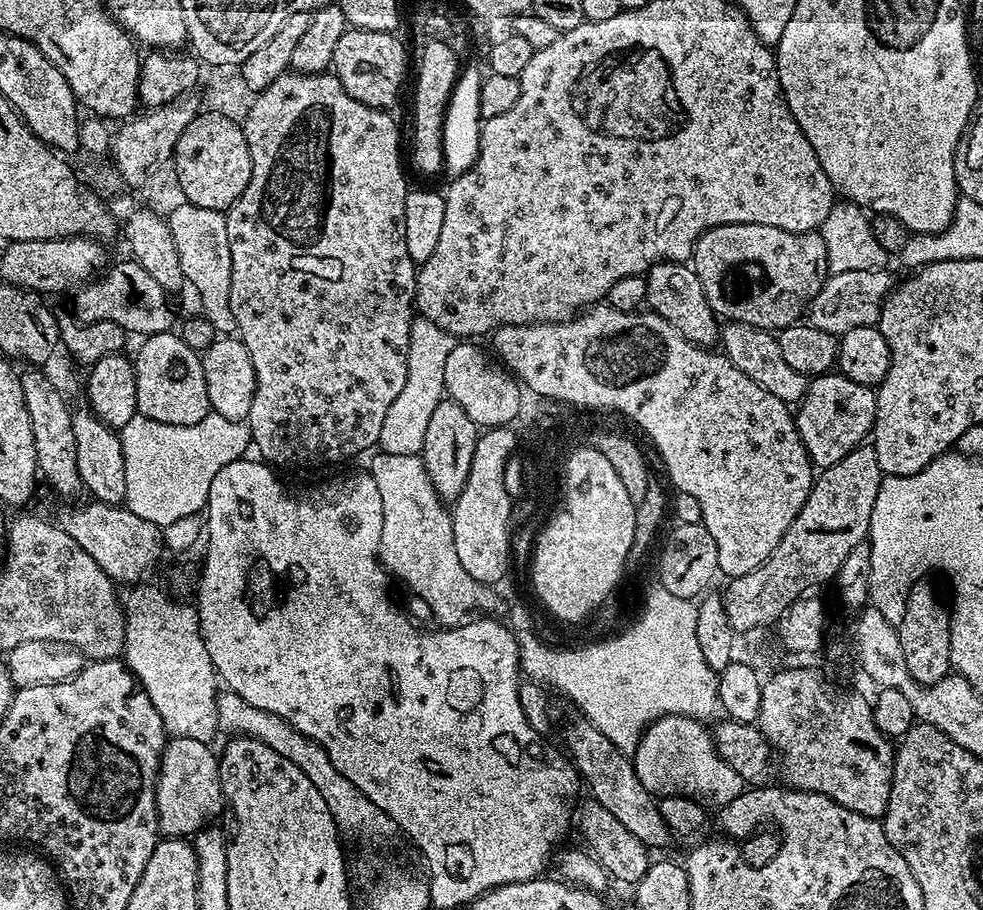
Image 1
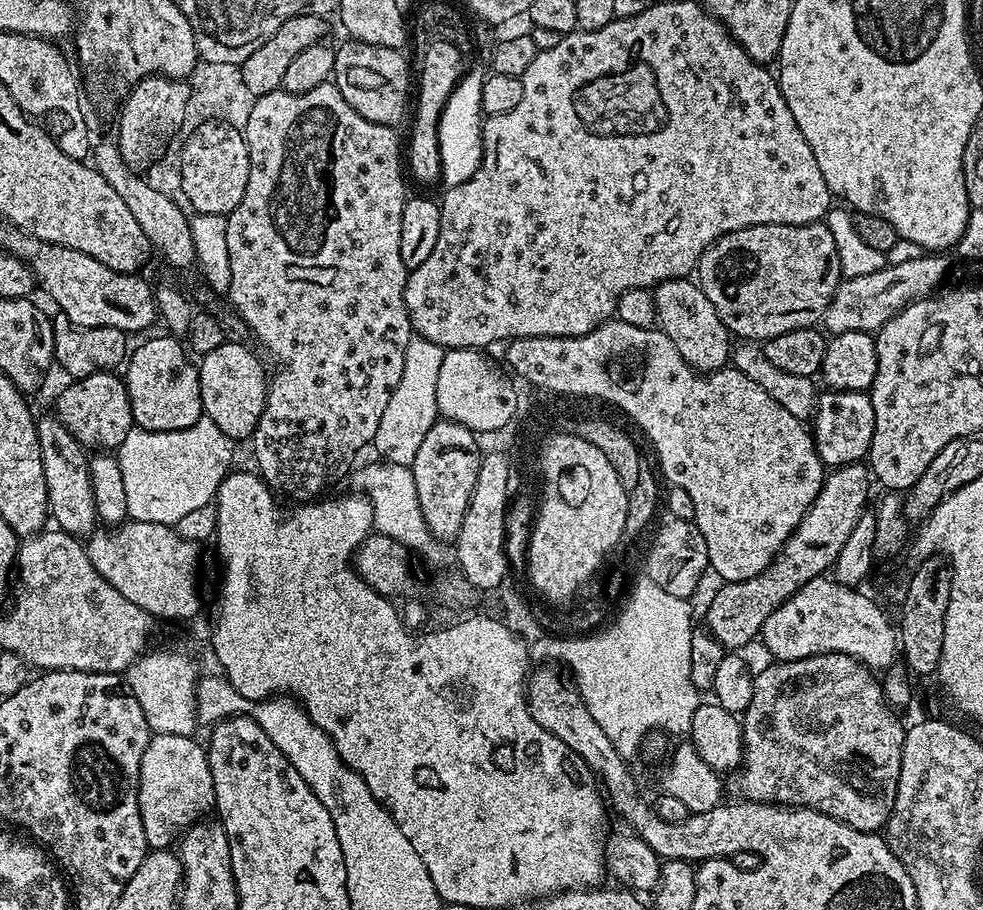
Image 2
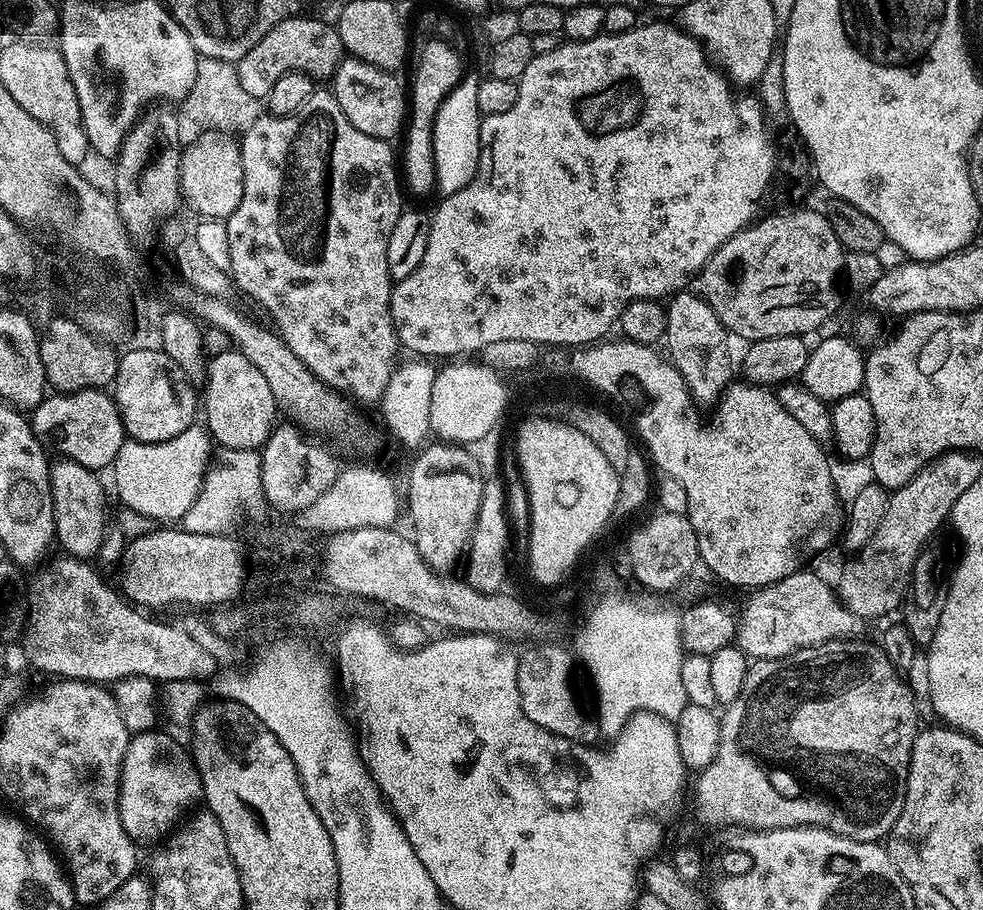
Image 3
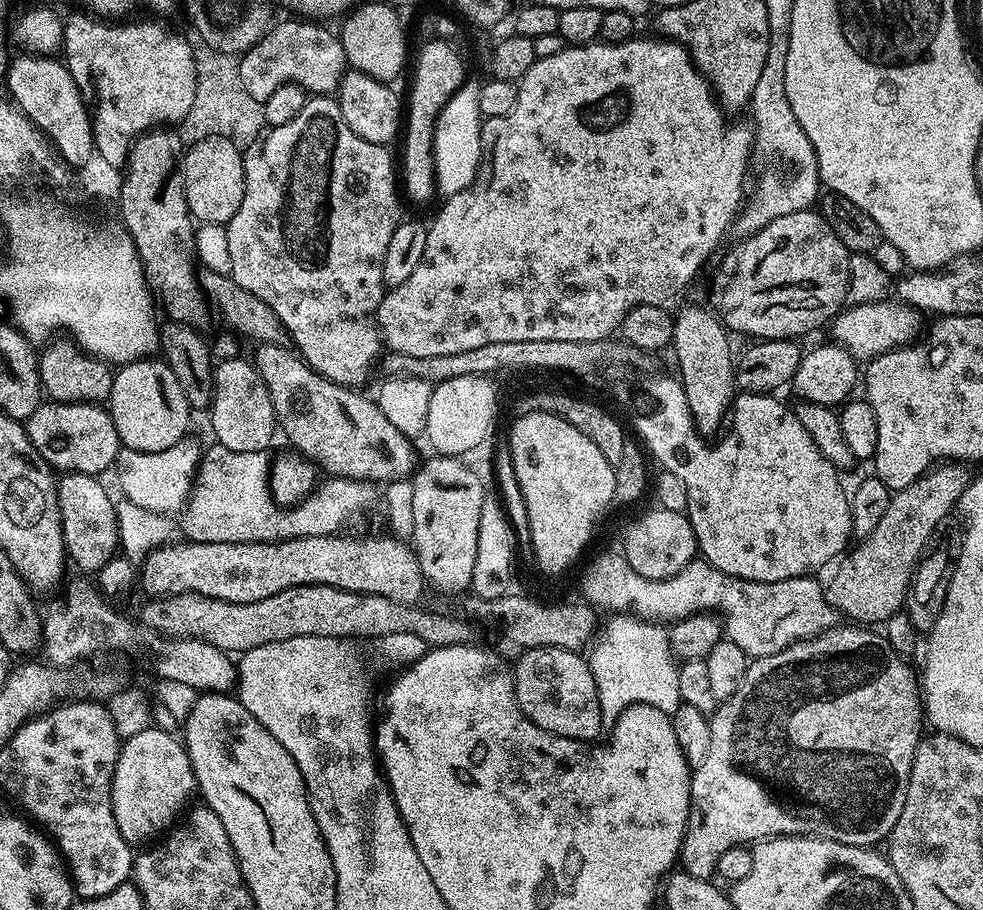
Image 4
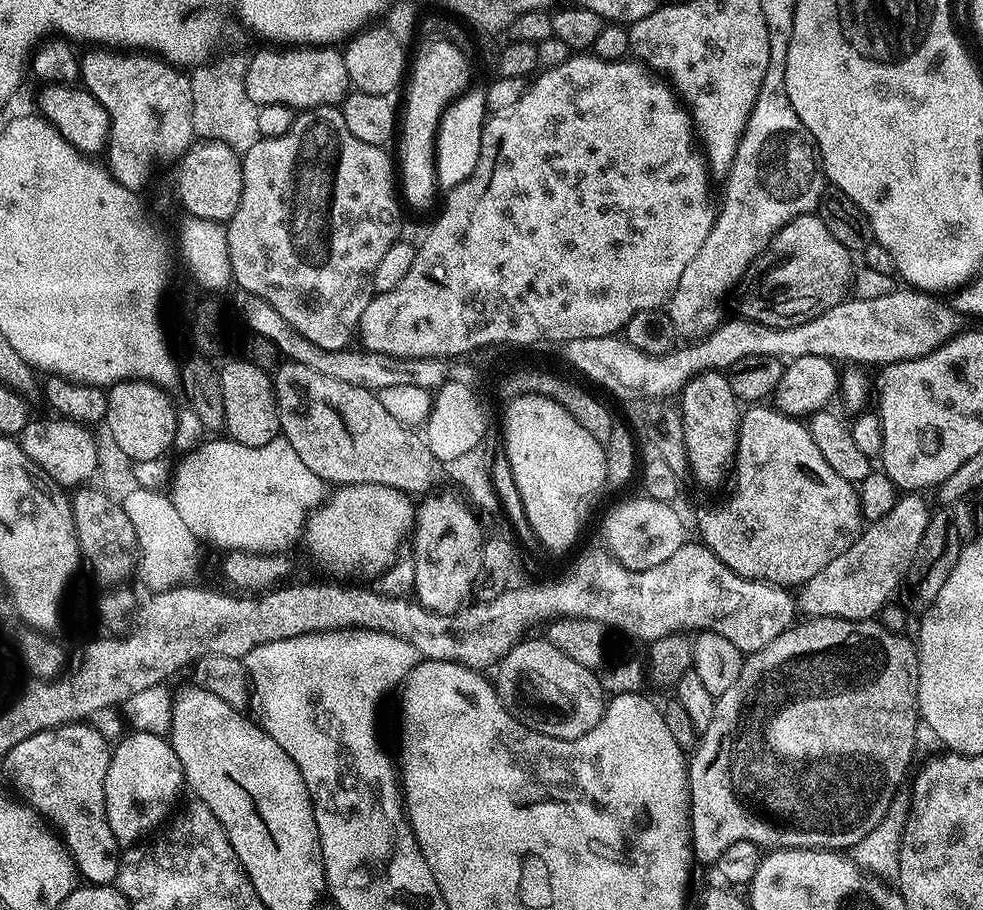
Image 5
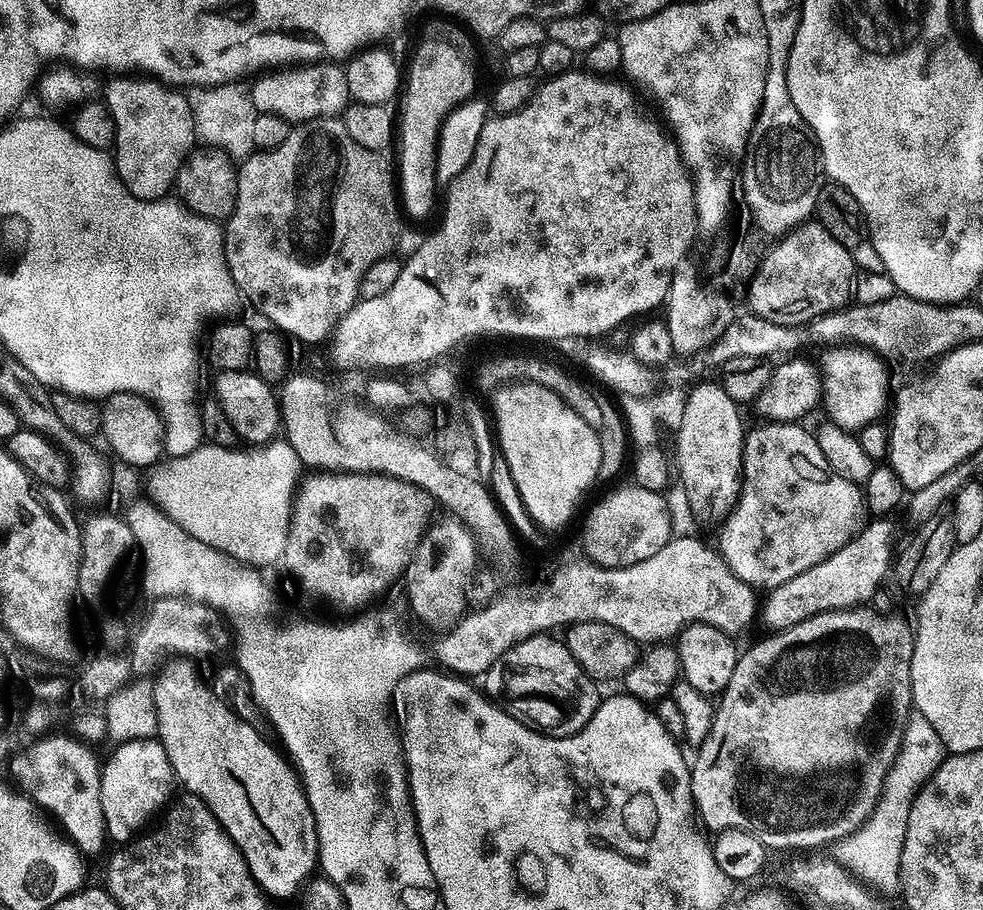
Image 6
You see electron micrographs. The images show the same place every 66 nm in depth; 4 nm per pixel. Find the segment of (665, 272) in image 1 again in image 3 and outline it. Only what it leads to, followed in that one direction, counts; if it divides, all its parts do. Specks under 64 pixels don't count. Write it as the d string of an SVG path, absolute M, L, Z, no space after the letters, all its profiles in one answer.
M692 290L675 293L667 301L666 311L668 317L664 340L668 344L667 359L682 374L693 400L701 403L717 401L733 379L732 356L728 353L728 329L720 321L718 314L714 314L712 307L704 301L704 297Z

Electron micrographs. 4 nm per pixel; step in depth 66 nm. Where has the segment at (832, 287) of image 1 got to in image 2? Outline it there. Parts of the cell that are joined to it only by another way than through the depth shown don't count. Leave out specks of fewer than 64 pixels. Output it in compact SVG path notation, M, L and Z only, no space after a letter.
M922 254L910 262L885 263L882 270L874 270L874 274L862 274L862 278L841 279L824 311L823 327L832 334L879 332L880 327L890 317L897 316L907 304L914 300L929 299L941 287L940 279L948 272L948 260L944 256L947 255Z

